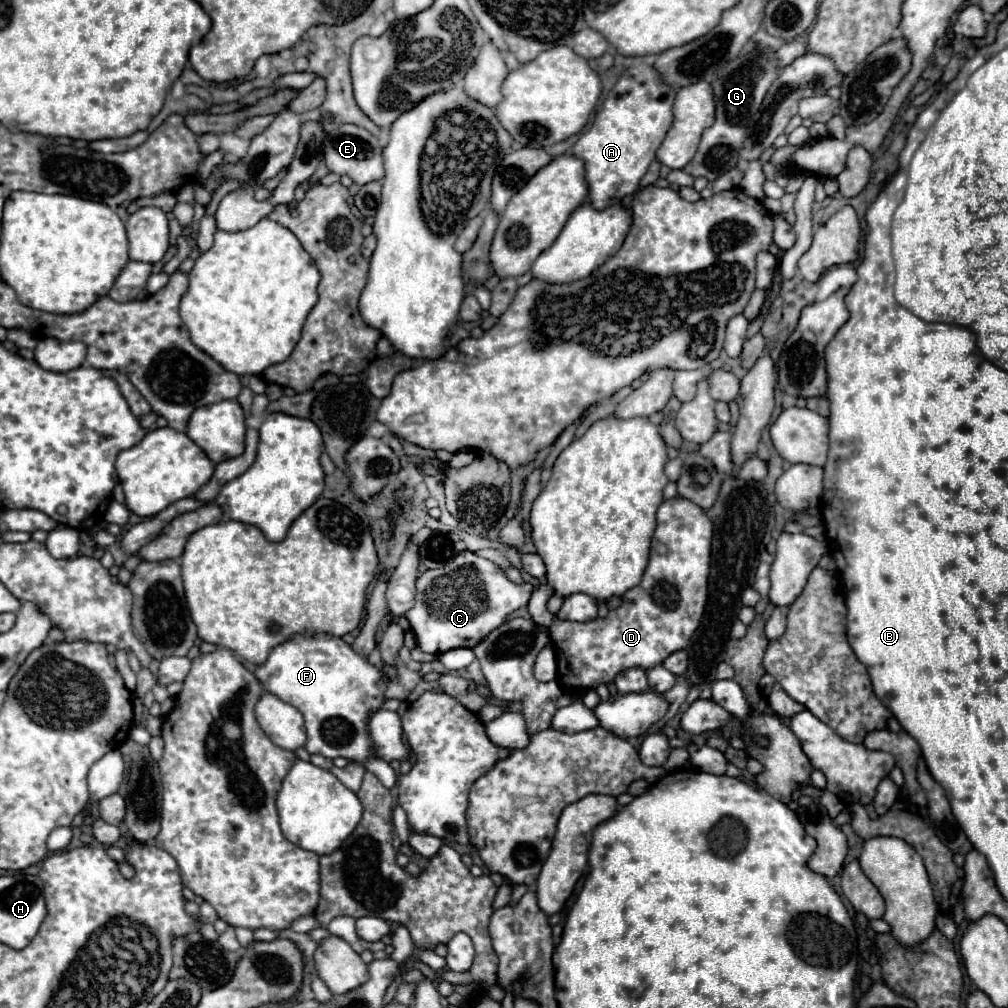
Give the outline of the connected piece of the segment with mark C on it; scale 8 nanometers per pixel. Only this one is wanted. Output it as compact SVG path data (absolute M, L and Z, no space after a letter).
M465 550L443 568L427 570L417 578L415 606L405 618L409 620L417 646L423 652L443 654L453 648L473 648L491 630L499 628L511 612L527 606L531 592L533 586L529 582L515 584L497 564Z

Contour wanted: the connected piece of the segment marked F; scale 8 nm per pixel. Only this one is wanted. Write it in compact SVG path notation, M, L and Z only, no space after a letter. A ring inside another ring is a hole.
M327 634L293 636L275 646L267 662L257 666L253 674L263 690L279 696L303 714L307 732L305 750L309 754L321 754L329 760L343 756L359 762L373 754L369 748L367 722L371 714L381 708L387 682L375 666L353 652L353 648L341 638Z

